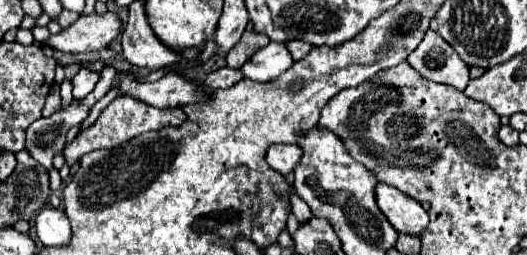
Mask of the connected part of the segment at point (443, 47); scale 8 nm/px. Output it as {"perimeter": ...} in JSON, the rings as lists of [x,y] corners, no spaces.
{"perimeter":[[[431,29],[425,33],[419,47],[407,57],[407,63],[425,79],[451,85],[459,91],[469,83],[469,67],[459,59],[459,55],[455,55],[453,47]]]}

